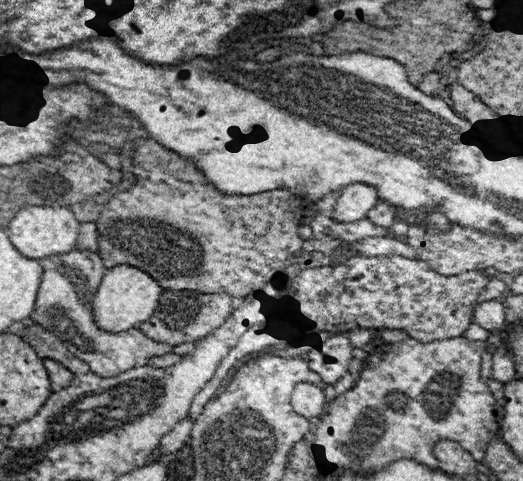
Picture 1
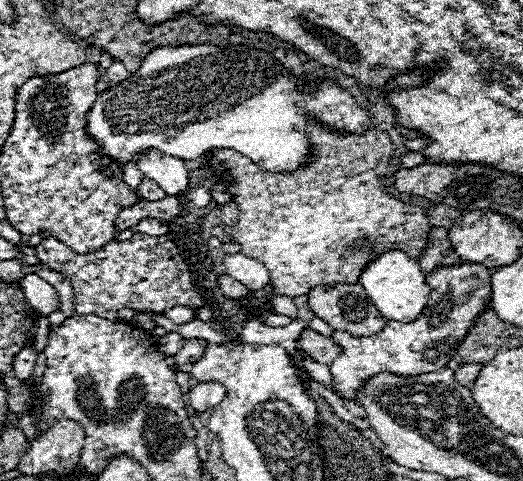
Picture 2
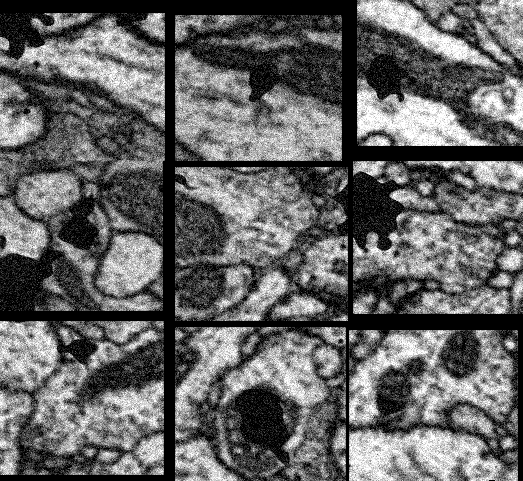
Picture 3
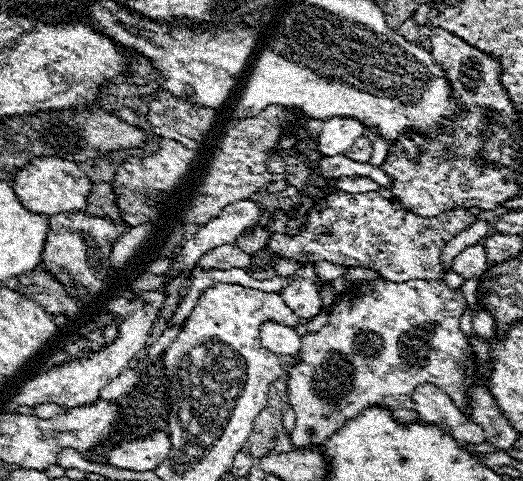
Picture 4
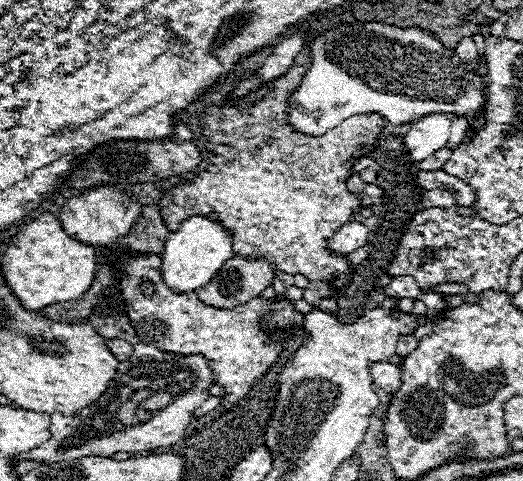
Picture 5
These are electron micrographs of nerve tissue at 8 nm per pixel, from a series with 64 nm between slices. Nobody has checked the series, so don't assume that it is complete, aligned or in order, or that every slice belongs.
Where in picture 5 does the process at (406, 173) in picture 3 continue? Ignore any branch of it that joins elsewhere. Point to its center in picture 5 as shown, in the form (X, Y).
(433, 163)

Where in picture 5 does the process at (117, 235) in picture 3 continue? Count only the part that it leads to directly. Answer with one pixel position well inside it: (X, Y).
(192, 256)

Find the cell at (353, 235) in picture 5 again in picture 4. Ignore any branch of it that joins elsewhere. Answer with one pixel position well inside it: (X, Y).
(240, 216)

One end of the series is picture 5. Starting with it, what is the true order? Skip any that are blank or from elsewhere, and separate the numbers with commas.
5, 2, 4, 1, 3

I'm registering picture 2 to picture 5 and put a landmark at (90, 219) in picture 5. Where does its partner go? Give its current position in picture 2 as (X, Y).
(494, 246)

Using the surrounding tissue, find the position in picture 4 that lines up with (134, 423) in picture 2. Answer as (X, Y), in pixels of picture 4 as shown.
(362, 382)

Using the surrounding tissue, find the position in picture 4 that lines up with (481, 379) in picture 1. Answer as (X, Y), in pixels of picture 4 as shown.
(460, 324)

